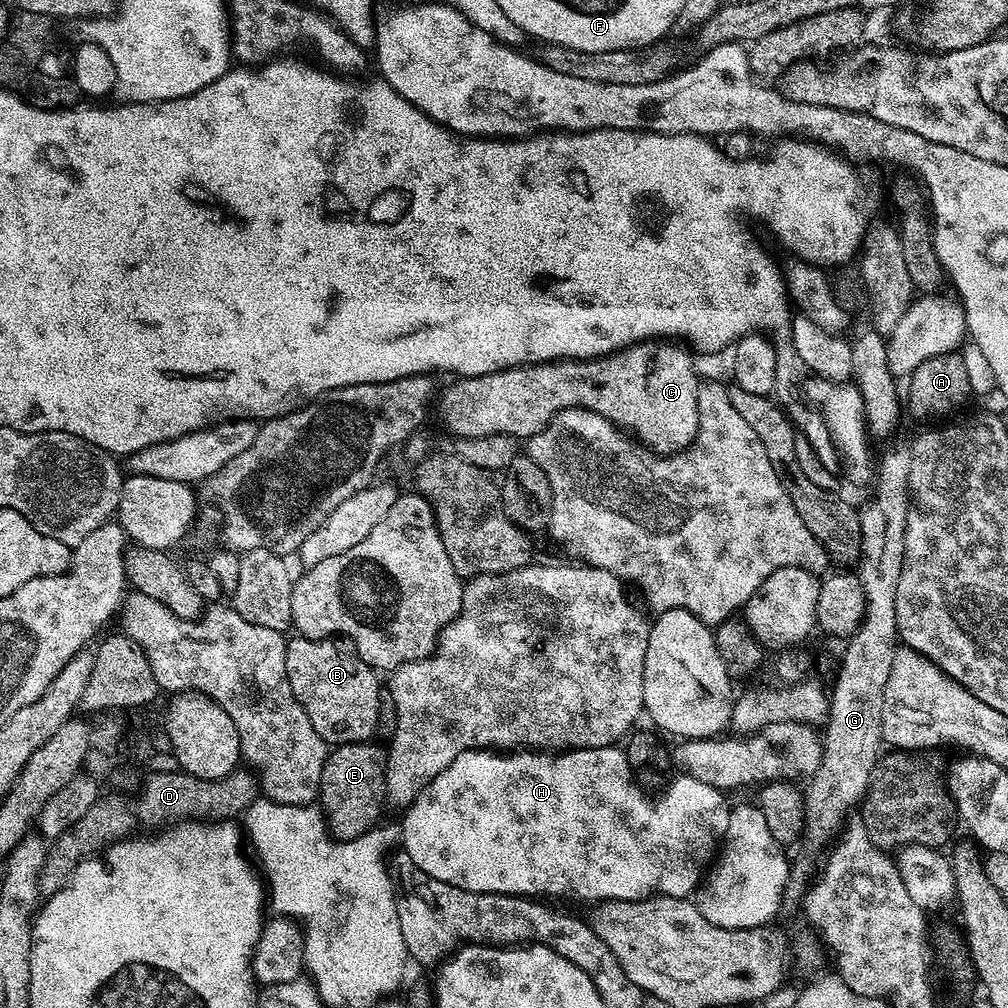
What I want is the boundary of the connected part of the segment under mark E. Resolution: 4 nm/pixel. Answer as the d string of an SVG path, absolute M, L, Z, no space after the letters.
M376 742L337 744L322 766L318 807L328 822L328 831L338 840L357 840L371 833L380 811L386 808L388 753Z

